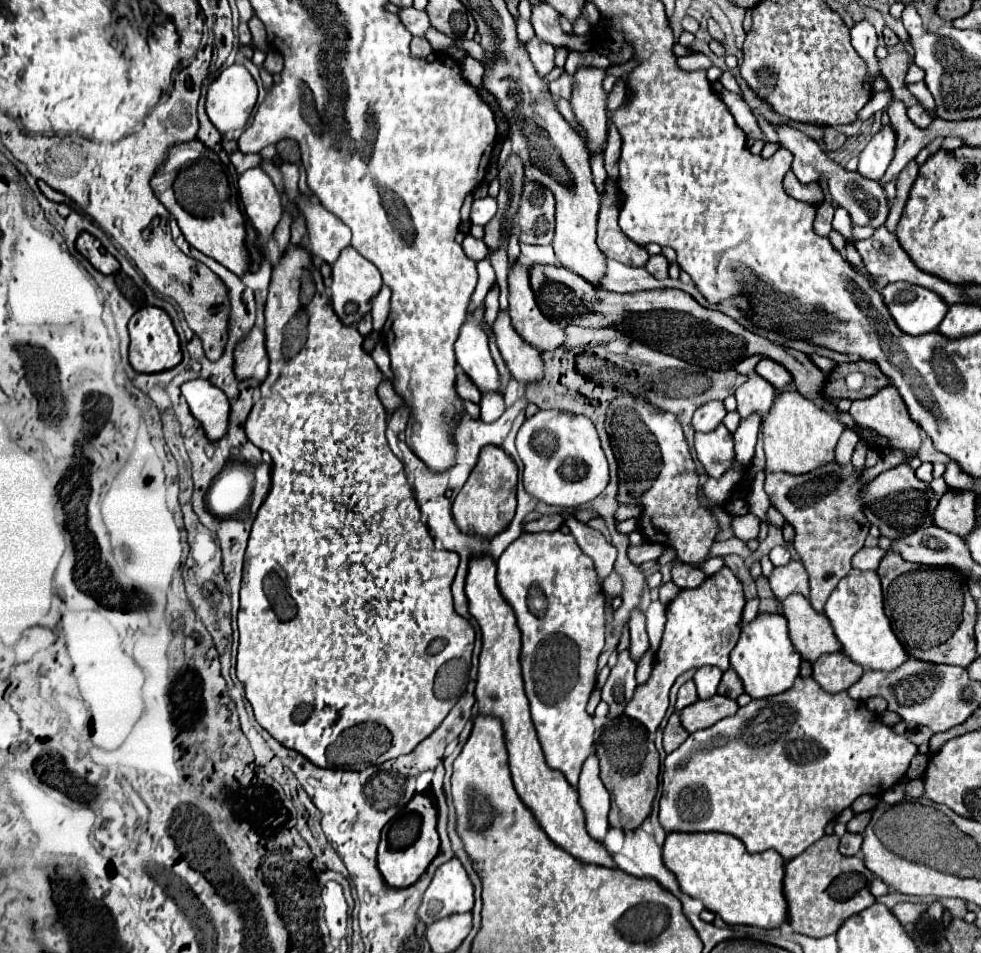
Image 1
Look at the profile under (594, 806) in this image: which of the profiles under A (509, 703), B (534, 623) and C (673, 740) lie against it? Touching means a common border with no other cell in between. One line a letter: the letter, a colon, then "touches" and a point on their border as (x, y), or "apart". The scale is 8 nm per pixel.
A: touches (584, 817)
B: touches (582, 769)
C: apart

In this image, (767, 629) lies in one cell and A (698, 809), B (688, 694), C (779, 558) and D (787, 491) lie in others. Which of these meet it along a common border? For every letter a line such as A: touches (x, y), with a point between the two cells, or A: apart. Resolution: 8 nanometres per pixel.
A: touches (777, 693)
B: apart
C: apart
D: apart

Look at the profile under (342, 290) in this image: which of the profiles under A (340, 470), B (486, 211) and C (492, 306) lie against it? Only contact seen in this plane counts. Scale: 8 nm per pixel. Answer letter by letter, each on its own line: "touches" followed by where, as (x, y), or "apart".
A: touches (336, 313)
B: apart
C: apart

